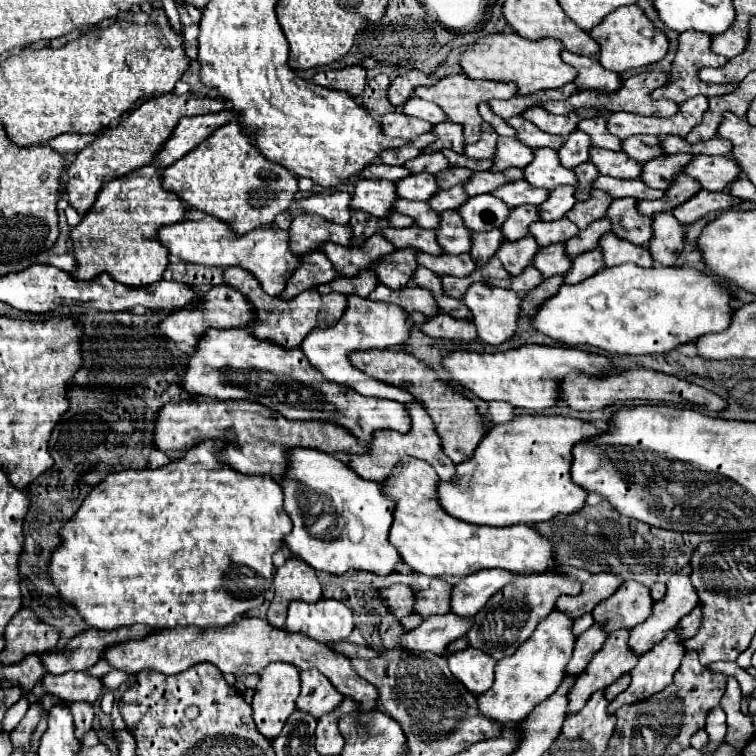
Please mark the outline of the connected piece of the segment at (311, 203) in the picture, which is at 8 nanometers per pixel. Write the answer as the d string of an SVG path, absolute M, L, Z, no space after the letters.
M344 191L316 193L312 197L300 199L300 205L306 213L318 213L318 215L324 215L326 219L330 219L332 223L346 225L350 221L350 213L352 213L350 199L352 199L352 193L344 193Z

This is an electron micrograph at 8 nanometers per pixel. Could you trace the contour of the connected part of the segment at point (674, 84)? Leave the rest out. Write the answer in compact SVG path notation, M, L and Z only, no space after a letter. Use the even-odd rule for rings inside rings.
M684 31L680 33L680 47L678 47L678 53L676 53L676 59L672 63L672 73L670 73L670 81L656 89L652 93L652 99L672 99L676 103L684 103L696 95L706 95L706 97L714 97L714 95L726 95L726 93L732 93L736 89L736 85L708 85L708 83L702 83L700 77L698 77L698 71L702 67L722 67L724 65L724 57L716 55L712 49L710 49L710 43L712 43L712 35L706 35L702 31Z

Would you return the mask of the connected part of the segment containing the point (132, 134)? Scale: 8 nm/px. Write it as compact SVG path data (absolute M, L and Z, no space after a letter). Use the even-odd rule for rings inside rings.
M188 91L184 95L164 93L160 97L144 101L138 109L134 109L128 115L128 123L104 129L104 133L100 137L96 137L92 141L92 145L88 145L86 149L82 149L78 153L72 167L68 167L68 181L66 181L66 191L64 191L68 203L80 215L86 215L90 211L90 207L94 205L96 195L100 193L104 183L118 179L118 177L124 177L130 171L140 169L144 165L150 165L154 161L156 153L164 147L164 143L168 141L168 137L172 135L174 127L178 125L178 121L182 117L218 113L224 109L230 109L230 105L222 97L210 99L206 95L196 95L192 91Z

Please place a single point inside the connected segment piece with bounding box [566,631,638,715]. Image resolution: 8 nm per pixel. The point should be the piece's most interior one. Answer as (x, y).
(613, 660)

